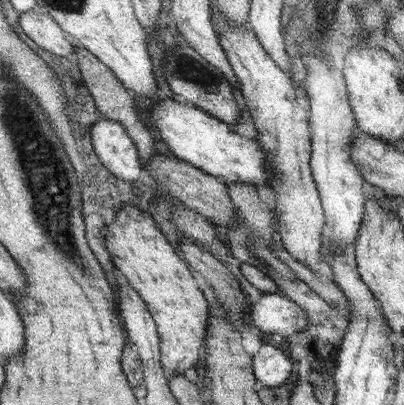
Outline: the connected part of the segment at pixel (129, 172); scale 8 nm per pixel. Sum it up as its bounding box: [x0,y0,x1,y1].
[92,117,143,182]

